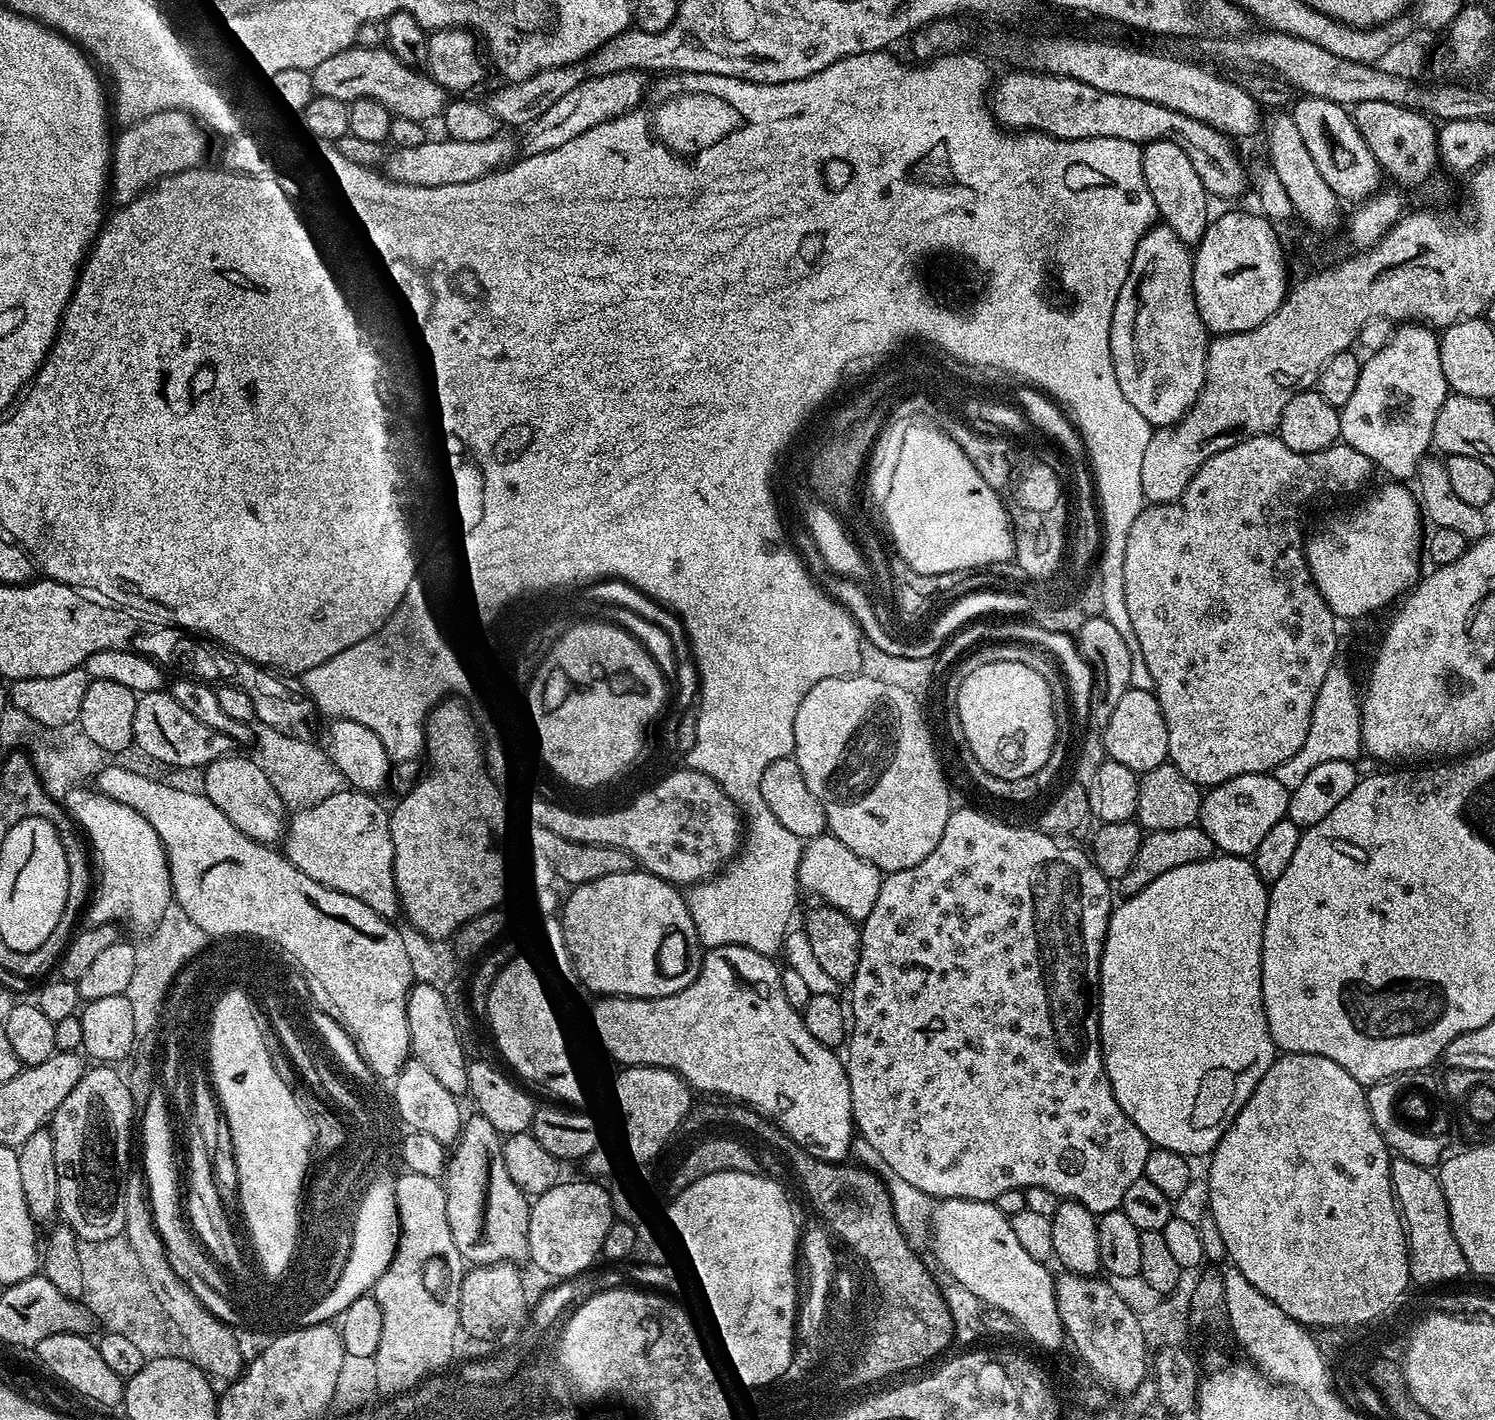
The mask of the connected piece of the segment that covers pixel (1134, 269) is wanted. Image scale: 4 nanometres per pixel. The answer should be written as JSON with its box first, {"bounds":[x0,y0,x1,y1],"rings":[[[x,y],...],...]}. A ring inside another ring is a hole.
{"bounds":[1110,222,1210,428],"rings":[[[1160,222],[1149,228],[1147,234],[1141,238],[1134,250],[1134,258],[1128,271],[1128,277],[1126,282],[1122,282],[1122,290],[1118,294],[1118,302],[1114,306],[1114,318],[1110,322],[1110,354],[1114,362],[1114,374],[1118,378],[1118,386],[1126,398],[1126,402],[1130,402],[1130,406],[1134,406],[1134,410],[1138,410],[1138,414],[1142,414],[1142,418],[1146,418],[1146,422],[1150,422],[1156,428],[1175,426],[1194,406],[1194,402],[1198,398],[1206,378],[1206,360],[1208,358],[1210,333],[1198,314],[1198,306],[1194,298],[1194,282],[1192,281],[1193,259],[1194,256],[1190,251],[1189,245],[1182,242],[1182,238],[1178,236],[1169,224]]]}

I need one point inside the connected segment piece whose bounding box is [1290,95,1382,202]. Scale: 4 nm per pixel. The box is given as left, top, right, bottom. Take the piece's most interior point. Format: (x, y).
(1341, 154)

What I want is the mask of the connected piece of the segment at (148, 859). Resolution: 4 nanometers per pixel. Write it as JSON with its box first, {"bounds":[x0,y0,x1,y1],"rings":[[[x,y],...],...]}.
{"bounds":[62,790,173,934],"rings":[[[82,790],[65,793],[62,804],[78,825],[79,831],[86,837],[94,857],[95,871],[96,868],[100,871],[100,885],[97,888],[95,885],[94,895],[86,908],[87,923],[97,926],[125,920],[130,927],[137,928],[140,934],[155,929],[156,925],[165,919],[164,911],[168,904],[170,908],[173,903],[168,865],[164,863],[159,840],[152,833],[150,825],[126,805],[95,791],[80,791]]]}

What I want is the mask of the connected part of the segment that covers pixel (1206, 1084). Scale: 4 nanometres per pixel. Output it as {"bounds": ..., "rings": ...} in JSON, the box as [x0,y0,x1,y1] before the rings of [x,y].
{"bounds":[1100,854,1278,1157],"rings":[[[1217,854],[1211,856],[1209,860],[1202,862],[1190,862],[1186,866],[1174,866],[1174,870],[1166,870],[1166,874],[1158,874],[1158,878],[1154,878],[1154,882],[1150,882],[1142,890],[1131,893],[1127,898],[1115,905],[1112,909],[1112,917],[1108,923],[1108,934],[1104,939],[1103,960],[1100,963],[1100,1045],[1104,1048],[1104,1065],[1111,1078],[1113,1088],[1118,1096],[1125,1112],[1148,1139],[1149,1145],[1157,1148],[1165,1148],[1166,1150],[1174,1150],[1178,1154],[1186,1157],[1205,1156],[1207,1157],[1215,1148],[1216,1144],[1226,1134],[1226,1130],[1234,1122],[1234,1118],[1242,1110],[1242,1106],[1250,1098],[1250,1094],[1254,1094],[1254,1090],[1258,1086],[1258,1082],[1262,1082],[1262,1078],[1266,1074],[1266,1070],[1270,1070],[1270,1066],[1278,1058],[1278,1049],[1272,1035],[1270,1034],[1270,1026],[1266,1022],[1266,1010],[1264,1009],[1264,999],[1262,998],[1262,934],[1264,933],[1264,923],[1266,922],[1266,906],[1268,905],[1268,889],[1269,885],[1258,874],[1258,870],[1252,865],[1251,859],[1242,856],[1229,856],[1227,854]]]}

